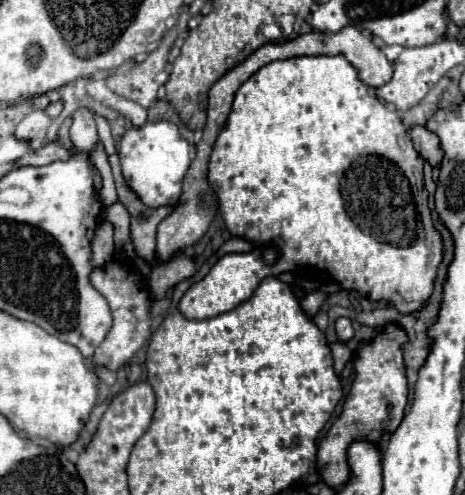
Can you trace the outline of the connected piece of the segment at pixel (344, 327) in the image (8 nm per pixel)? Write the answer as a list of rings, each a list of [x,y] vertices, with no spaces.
[[[340,317],[340,319],[336,321],[336,335],[338,335],[338,339],[340,339],[342,343],[346,343],[346,341],[350,341],[350,339],[354,337],[354,329],[352,329],[350,319]]]

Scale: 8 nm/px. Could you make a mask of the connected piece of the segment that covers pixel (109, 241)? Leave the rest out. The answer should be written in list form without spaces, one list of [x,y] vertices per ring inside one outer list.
[[[102,223],[98,227],[98,235],[94,237],[92,243],[92,265],[94,267],[102,267],[113,257],[114,252],[114,229],[110,223]]]

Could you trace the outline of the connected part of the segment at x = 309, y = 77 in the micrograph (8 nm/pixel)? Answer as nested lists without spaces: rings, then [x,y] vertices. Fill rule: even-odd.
[[[328,55],[292,57],[292,59],[272,61],[272,63],[264,65],[246,83],[242,83],[238,93],[236,93],[228,121],[226,121],[222,133],[218,135],[218,139],[214,143],[214,151],[210,155],[208,183],[214,189],[214,193],[218,195],[220,215],[222,215],[228,231],[232,235],[242,237],[246,241],[252,241],[256,245],[258,243],[274,243],[280,251],[280,259],[274,265],[266,265],[258,257],[224,255],[202,281],[194,283],[186,291],[178,309],[182,311],[182,315],[186,315],[186,319],[210,319],[214,315],[232,311],[234,307],[238,307],[240,303],[250,299],[250,295],[256,291],[256,287],[262,279],[276,277],[284,271],[294,271],[298,267],[314,267],[314,269],[326,271],[326,277],[336,281],[340,287],[358,291],[362,297],[368,297],[370,301],[386,301],[386,303],[394,305],[402,315],[416,313],[416,311],[424,309],[428,305],[430,295],[434,293],[434,281],[436,281],[436,273],[438,273],[438,267],[440,267],[442,257],[444,257],[444,245],[442,245],[442,235],[436,231],[432,215],[430,215],[428,191],[424,189],[422,167],[424,167],[424,159],[416,153],[412,139],[410,139],[408,131],[404,129],[398,113],[384,107],[374,95],[368,93],[368,87],[358,79],[356,69],[342,55],[336,55],[336,57],[328,57]]]

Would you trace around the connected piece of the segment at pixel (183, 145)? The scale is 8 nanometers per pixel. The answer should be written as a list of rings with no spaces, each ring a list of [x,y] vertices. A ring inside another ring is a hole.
[[[170,121],[146,123],[144,127],[126,125],[122,141],[118,143],[121,162],[125,163],[124,177],[128,185],[136,191],[136,195],[146,203],[147,207],[158,208],[164,205],[174,207],[182,195],[182,179],[190,167],[192,151],[190,143],[180,135],[178,127]]]

